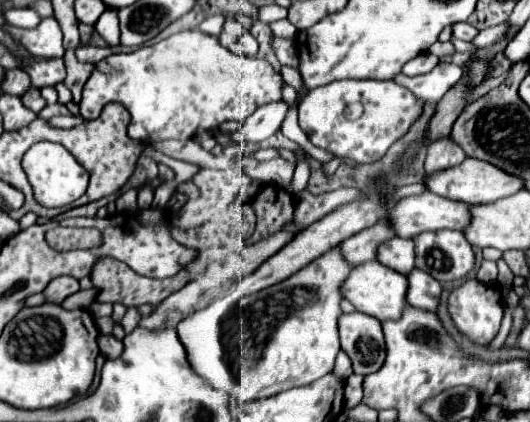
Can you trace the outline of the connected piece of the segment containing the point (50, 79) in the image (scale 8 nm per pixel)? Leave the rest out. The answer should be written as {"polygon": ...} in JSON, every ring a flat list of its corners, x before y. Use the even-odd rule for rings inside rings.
{"polygon":[[51,58,51,60,45,60,45,62,27,64,23,70,31,76,31,84,35,88,53,86,53,84,59,84,59,82,65,80,63,58]]}

